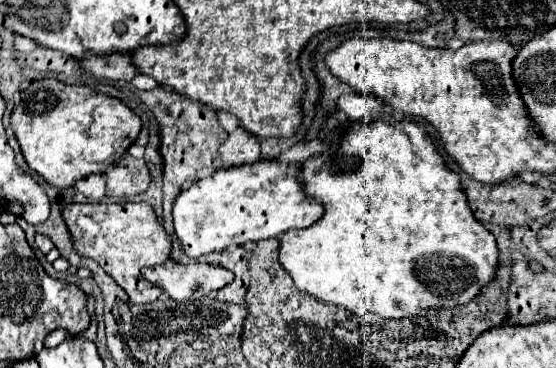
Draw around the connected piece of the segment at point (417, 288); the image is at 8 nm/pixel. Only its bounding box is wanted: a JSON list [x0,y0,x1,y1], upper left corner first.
[279,114,497,318]

